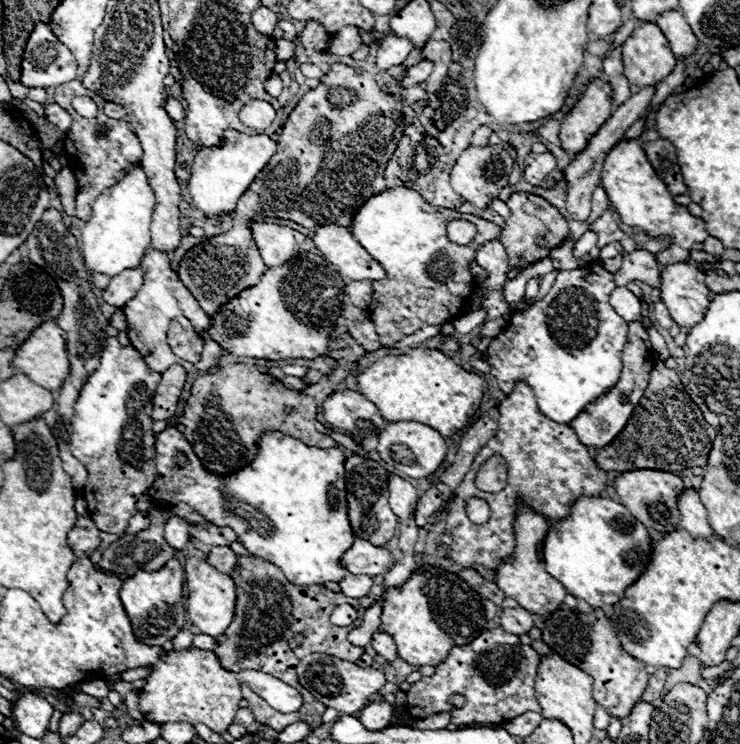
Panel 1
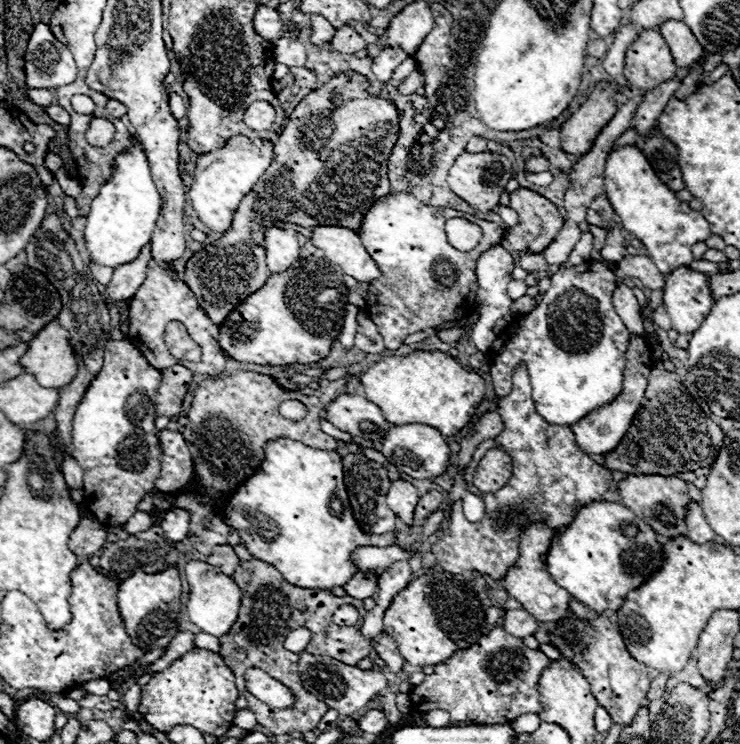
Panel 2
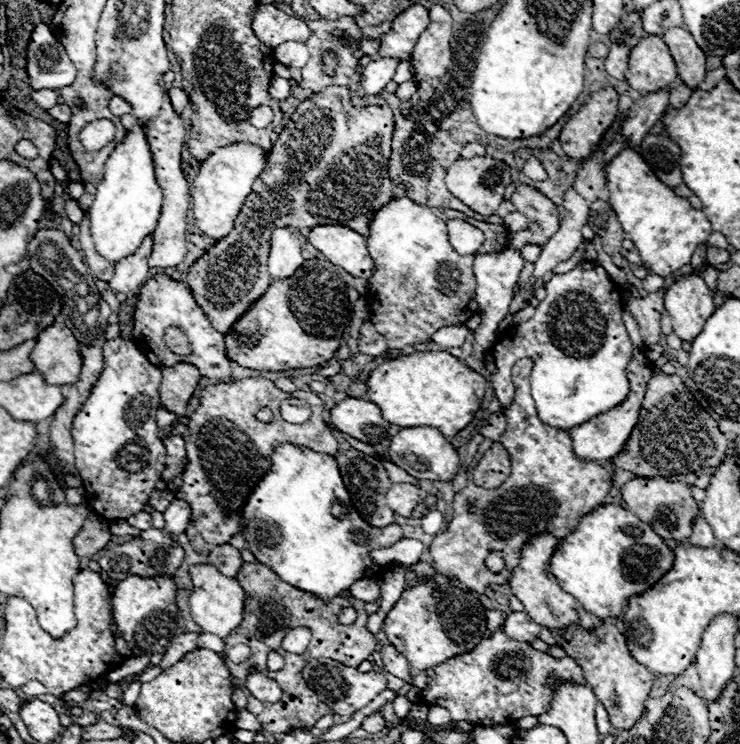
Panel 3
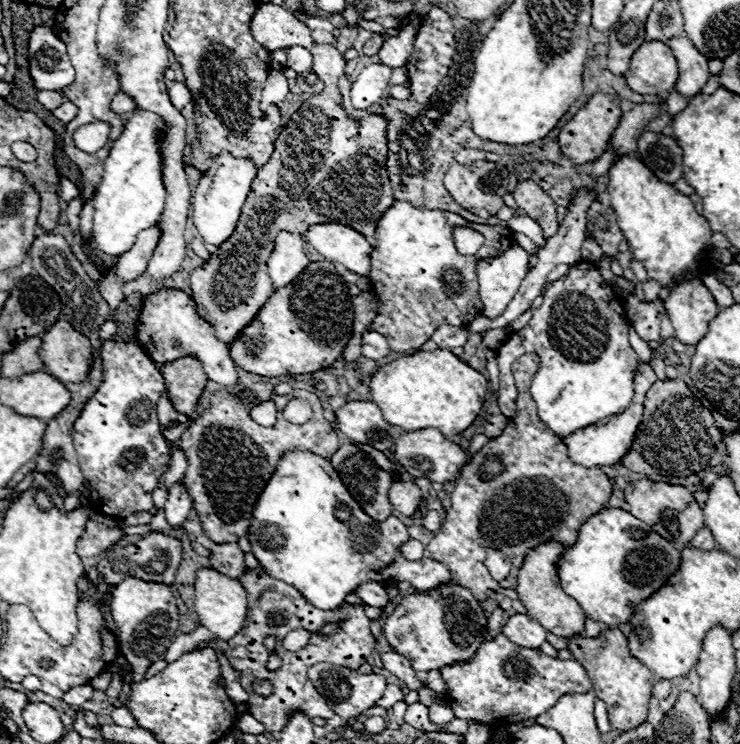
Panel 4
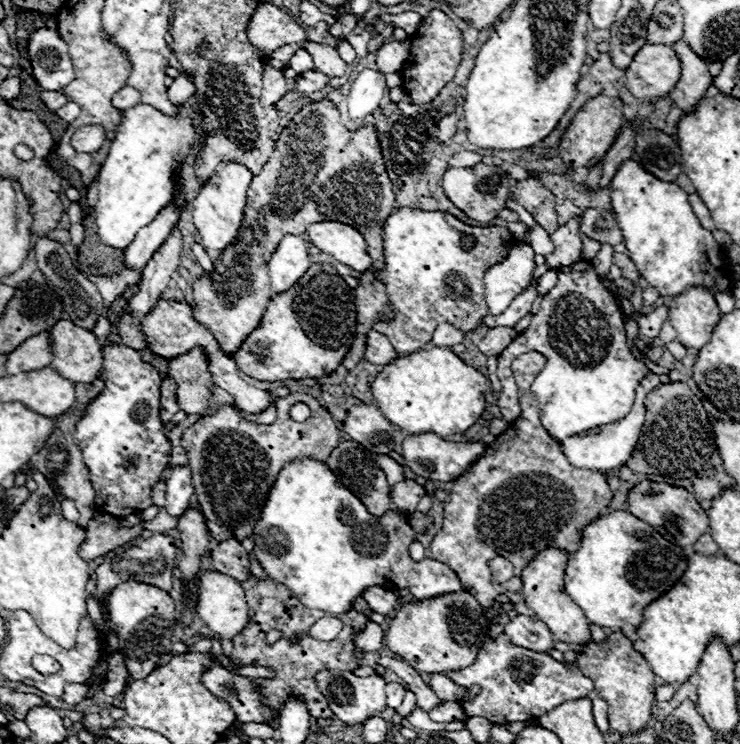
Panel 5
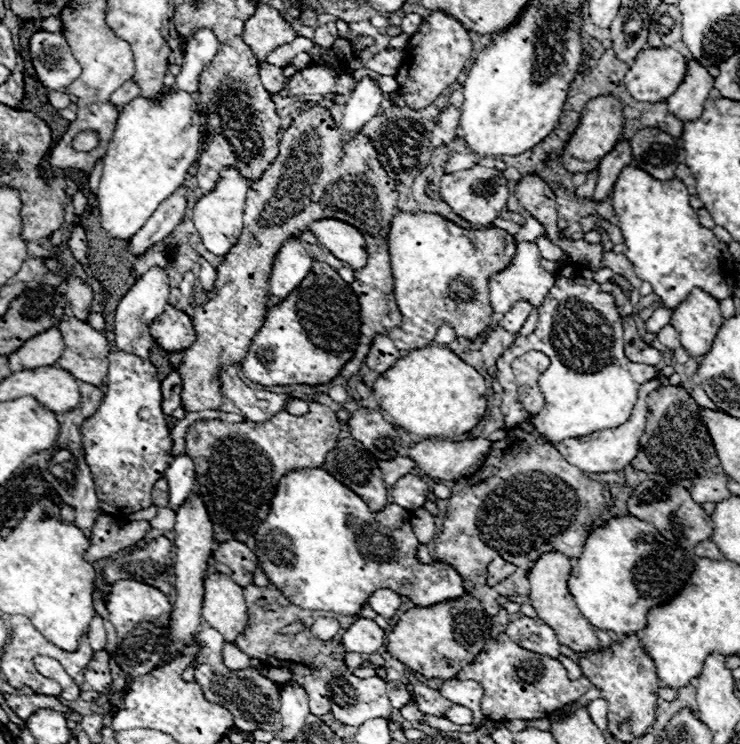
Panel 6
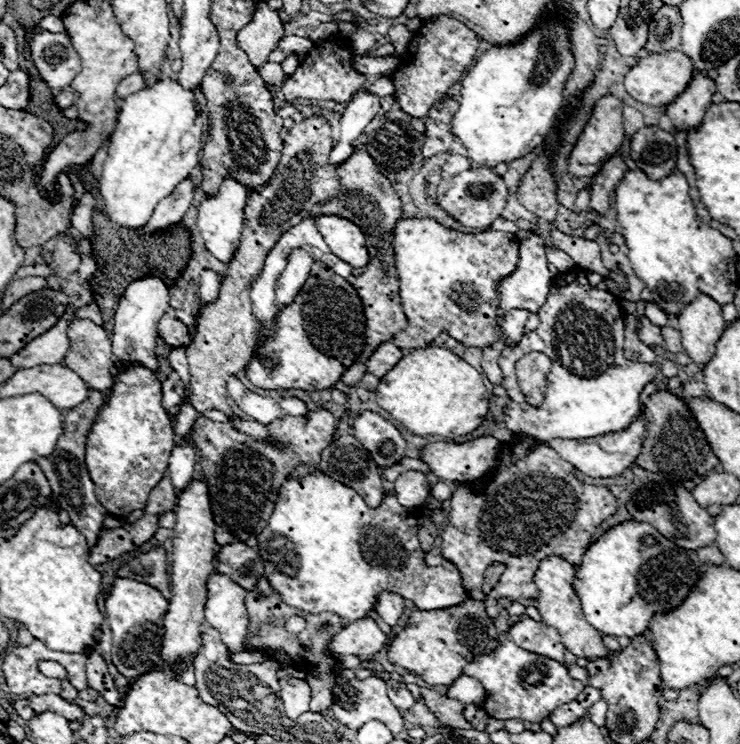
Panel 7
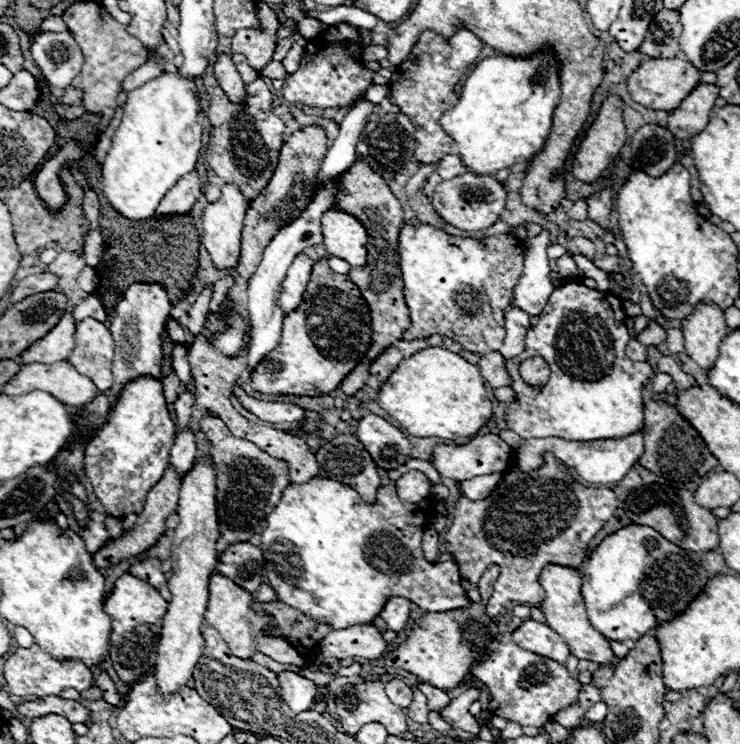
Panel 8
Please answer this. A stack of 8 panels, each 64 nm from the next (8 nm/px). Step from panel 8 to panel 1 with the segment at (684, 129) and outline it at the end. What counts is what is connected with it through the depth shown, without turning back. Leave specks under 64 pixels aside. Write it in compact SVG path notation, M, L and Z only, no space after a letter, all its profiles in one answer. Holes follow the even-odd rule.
M666 12L656 20L656 24L668 38L670 48L678 60L686 60L696 52L698 38L694 36L682 12Z

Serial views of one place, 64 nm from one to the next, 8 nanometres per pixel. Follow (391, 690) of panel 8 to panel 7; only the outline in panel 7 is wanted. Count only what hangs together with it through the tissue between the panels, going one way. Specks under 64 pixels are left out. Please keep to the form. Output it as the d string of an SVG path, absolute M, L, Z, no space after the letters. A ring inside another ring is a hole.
M388 680L388 682L386 682L386 688L388 688L388 698L392 700L392 704L394 704L400 712L408 710L408 708L414 704L414 696L412 696L412 692L406 688L404 682L400 682L400 680Z

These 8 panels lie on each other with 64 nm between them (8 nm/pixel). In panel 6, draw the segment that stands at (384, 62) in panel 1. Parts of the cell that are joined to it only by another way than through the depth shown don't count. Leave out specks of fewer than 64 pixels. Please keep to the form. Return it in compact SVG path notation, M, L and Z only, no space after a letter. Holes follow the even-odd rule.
M370 76L362 78L354 92L350 94L350 100L346 104L346 112L342 118L342 126L346 134L358 134L364 124L380 110L380 102L382 102L382 92L376 84L376 80L372 80Z

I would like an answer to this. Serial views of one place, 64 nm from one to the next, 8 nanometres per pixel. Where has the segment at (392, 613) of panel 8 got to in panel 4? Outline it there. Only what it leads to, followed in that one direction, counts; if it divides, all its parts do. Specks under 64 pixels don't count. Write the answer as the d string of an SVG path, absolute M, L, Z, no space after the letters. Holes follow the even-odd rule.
M368 582L368 584L358 586L356 596L360 596L364 600L364 604L380 608L380 610L384 610L384 608L390 606L390 598L388 598L386 588L380 586L380 584L376 584L376 582Z

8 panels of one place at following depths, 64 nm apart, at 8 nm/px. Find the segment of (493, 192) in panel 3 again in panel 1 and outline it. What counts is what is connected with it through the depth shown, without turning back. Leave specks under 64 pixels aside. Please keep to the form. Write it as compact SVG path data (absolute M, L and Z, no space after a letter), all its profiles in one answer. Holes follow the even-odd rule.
M470 146L456 160L450 172L450 186L456 194L460 194L464 200L474 204L476 208L488 208L492 200L498 198L500 190L508 186L508 176L512 168L514 168L514 160L500 146L482 146L482 148Z

